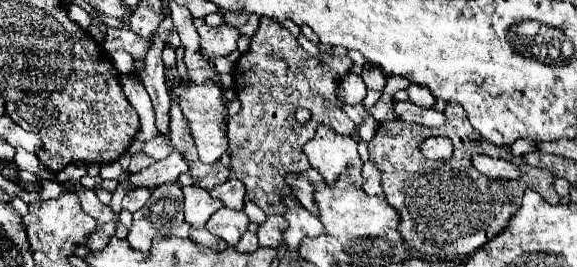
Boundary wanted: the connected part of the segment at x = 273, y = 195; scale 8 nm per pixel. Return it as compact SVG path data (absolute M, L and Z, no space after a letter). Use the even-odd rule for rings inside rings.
M261 18L249 50L237 60L233 70L234 90L241 102L241 112L229 117L229 144L233 144L231 170L237 180L243 182L247 198L255 202L267 216L283 214L283 198L291 194L285 184L289 172L305 172L311 164L303 154L305 142L309 142L317 126L327 124L341 134L355 134L355 124L341 110L337 100L337 80L347 76L353 62L343 56L323 54L311 58L297 42L297 38L275 20ZM307 108L311 120L299 124L295 110Z

